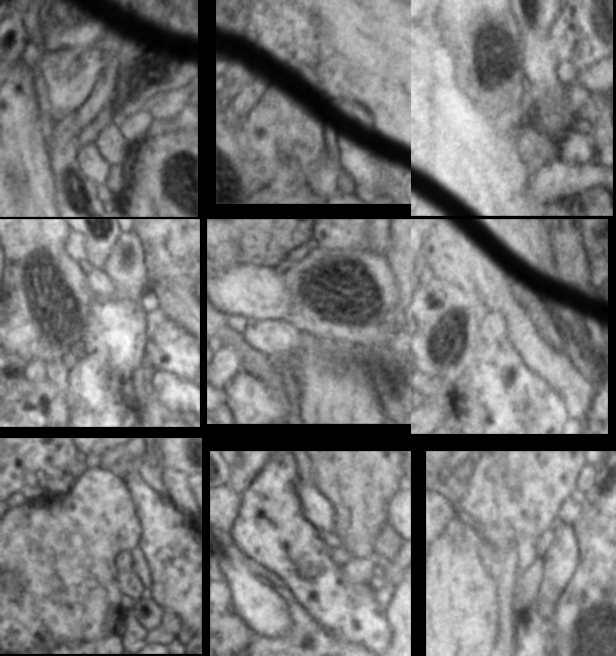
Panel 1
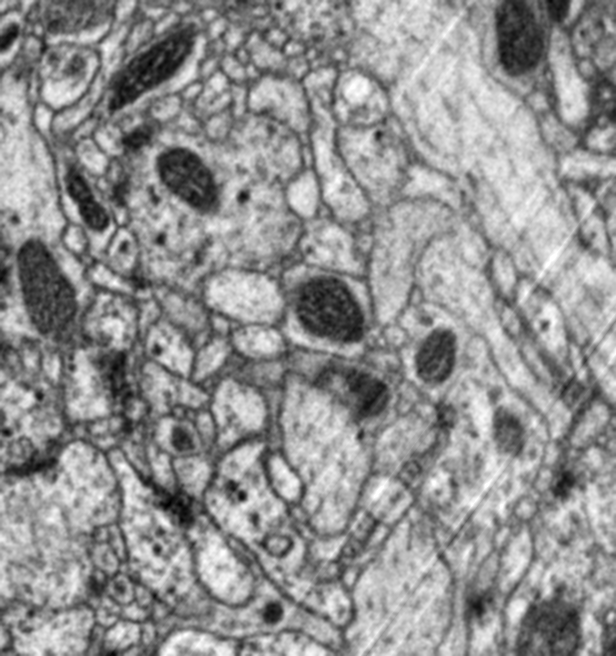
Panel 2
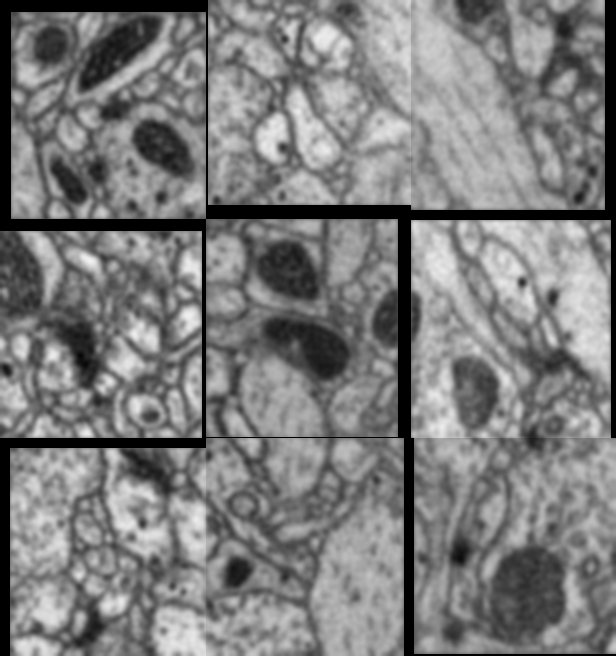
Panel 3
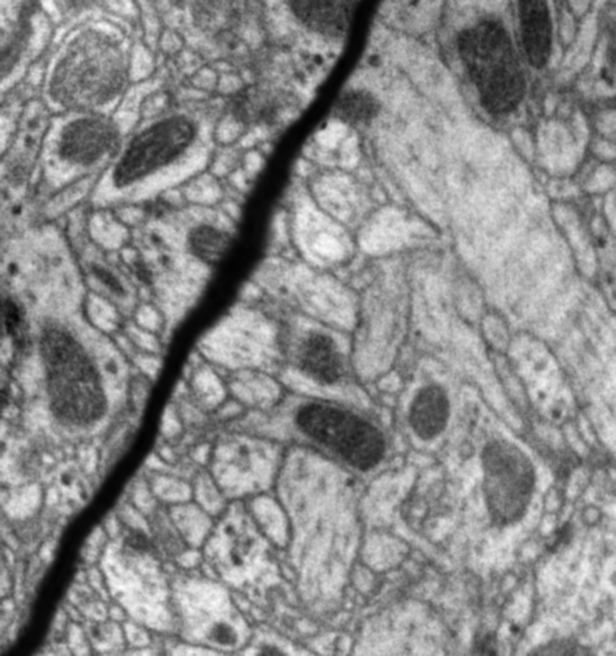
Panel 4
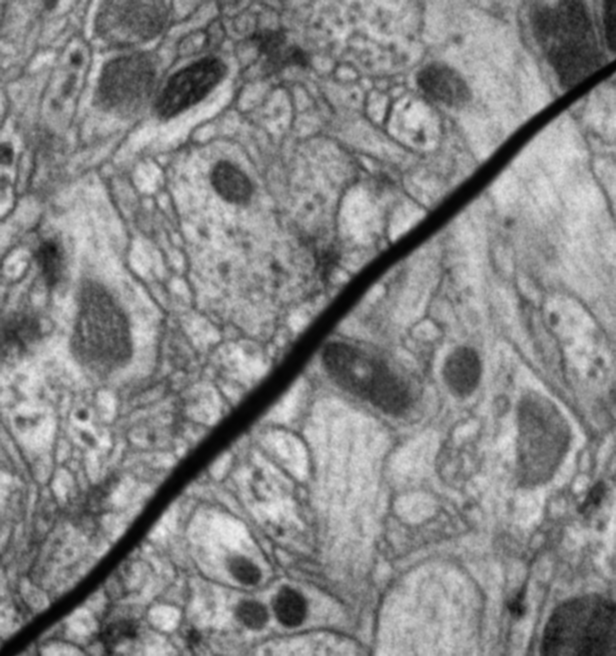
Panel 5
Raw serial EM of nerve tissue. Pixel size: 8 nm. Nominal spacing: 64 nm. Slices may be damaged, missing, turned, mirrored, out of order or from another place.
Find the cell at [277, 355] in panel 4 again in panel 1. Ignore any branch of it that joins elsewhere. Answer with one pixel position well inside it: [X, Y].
[245, 289]

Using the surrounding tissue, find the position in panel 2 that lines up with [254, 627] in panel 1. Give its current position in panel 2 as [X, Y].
[218, 596]

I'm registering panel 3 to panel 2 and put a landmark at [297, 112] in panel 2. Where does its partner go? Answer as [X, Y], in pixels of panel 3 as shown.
[266, 58]

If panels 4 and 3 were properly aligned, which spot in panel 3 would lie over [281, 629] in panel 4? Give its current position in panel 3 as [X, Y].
[247, 537]

